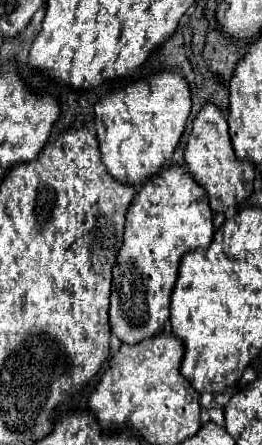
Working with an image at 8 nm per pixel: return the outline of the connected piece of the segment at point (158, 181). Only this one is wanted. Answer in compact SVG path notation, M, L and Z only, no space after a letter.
M165 168L139 188L127 210L125 240L113 268L109 324L123 344L133 346L163 332L181 258L193 250L207 248L213 232L207 194L183 168Z

